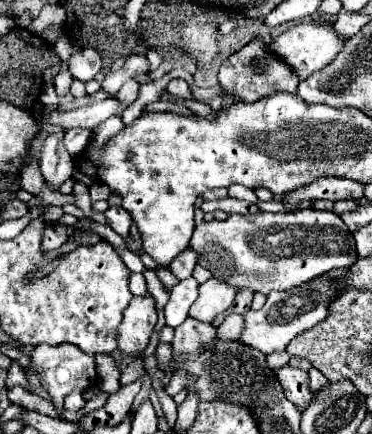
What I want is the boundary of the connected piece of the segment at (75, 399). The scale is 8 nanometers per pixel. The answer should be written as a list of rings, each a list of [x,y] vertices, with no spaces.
[[[78,390],[70,392],[70,394],[64,398],[64,408],[66,408],[66,410],[72,410],[72,412],[80,410],[84,404],[86,404],[86,402],[84,402],[84,398],[82,398],[82,392]]]

